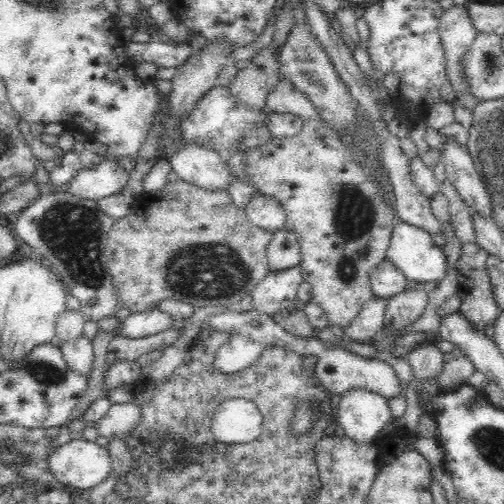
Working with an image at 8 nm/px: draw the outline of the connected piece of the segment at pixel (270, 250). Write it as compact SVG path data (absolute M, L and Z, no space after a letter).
M285 228L275 231L267 246L267 259L271 271L286 270L299 265L301 248L296 234Z

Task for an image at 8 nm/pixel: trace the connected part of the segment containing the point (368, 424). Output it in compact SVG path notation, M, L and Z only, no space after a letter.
M351 390L336 400L337 420L348 440L370 446L391 419L387 398L368 390Z

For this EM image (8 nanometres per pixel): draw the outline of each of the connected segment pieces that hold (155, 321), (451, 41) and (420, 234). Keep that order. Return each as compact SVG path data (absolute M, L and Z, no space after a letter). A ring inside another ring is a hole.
M157 309L142 313L132 313L122 321L122 337L145 338L169 330L173 326L172 317Z
M451 5L440 16L439 29L441 43L445 48L446 68L448 78L455 90L466 91L468 77L464 77L460 58L473 43L477 30L472 24L468 9L465 6Z
M396 219L386 258L393 262L408 281L441 281L446 276L448 264L442 247L432 241L432 235L424 228Z

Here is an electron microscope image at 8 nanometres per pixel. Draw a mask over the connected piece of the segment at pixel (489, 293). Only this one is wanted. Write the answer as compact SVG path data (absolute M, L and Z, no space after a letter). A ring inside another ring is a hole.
M476 242L465 244L461 246L461 255L457 265L458 270L460 270L457 295L462 299L462 306L459 310L464 318L472 323L476 329L484 329L486 326L494 324L498 315L498 306L493 298L492 283L487 271L487 258L489 255Z

